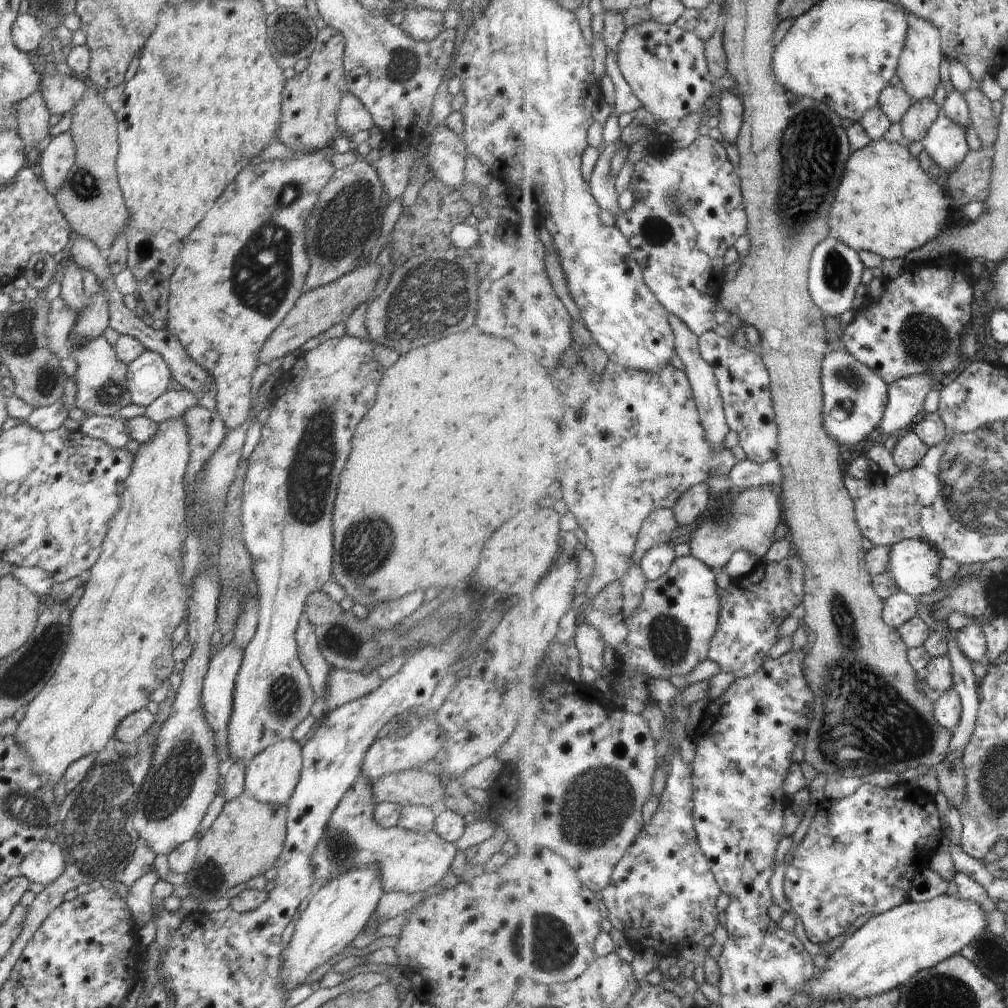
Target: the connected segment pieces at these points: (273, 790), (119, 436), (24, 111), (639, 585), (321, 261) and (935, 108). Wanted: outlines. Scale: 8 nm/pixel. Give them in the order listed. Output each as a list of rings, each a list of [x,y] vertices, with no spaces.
[[[292,738],[280,740],[246,763],[245,791],[259,802],[287,805],[298,785],[303,766],[302,747]]]
[[[100,415],[86,417],[80,423],[79,430],[94,440],[106,442],[108,446],[112,446],[116,450],[125,449],[126,444],[131,441],[128,432],[126,432],[126,420],[119,417]]]
[[[40,91],[16,104],[16,122],[18,136],[28,150],[48,142],[50,135],[48,126],[51,113],[48,111]]]
[[[633,560],[630,572],[624,574],[621,581],[622,592],[624,592],[623,614],[626,620],[630,620],[636,612],[642,610],[649,581],[642,564],[636,564],[636,560]]]
[[[358,158],[352,166],[346,166],[342,169],[336,169],[330,176],[330,180],[319,193],[319,201],[312,208],[311,217],[306,220],[305,245],[310,262],[310,270],[306,276],[305,291],[314,290],[326,286],[348,274],[361,263],[369,262],[371,251],[378,244],[380,232],[383,225],[383,206],[380,204],[382,198],[383,185],[380,176],[375,172],[373,166],[366,161]]]
[[[924,98],[922,102],[914,102],[911,111],[900,123],[904,134],[903,143],[909,146],[916,141],[923,142],[942,113],[934,98]]]

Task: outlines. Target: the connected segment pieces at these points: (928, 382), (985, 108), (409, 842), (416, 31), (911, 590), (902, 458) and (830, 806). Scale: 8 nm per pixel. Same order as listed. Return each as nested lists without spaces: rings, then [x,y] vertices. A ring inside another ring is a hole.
[[[910,376],[891,386],[891,400],[879,430],[890,436],[914,425],[916,416],[924,410],[926,398],[943,383],[934,376]]]
[[[978,86],[966,92],[964,98],[970,104],[974,128],[983,147],[994,148],[999,138],[1000,119],[994,116],[992,100]]]
[[[363,775],[348,788],[339,806],[332,812],[324,838],[316,846],[312,856],[314,879],[326,882],[342,876],[353,869],[376,864],[382,874],[382,891],[424,893],[428,888],[439,885],[440,880],[450,873],[458,848],[454,843],[443,840],[435,832],[413,832],[400,826],[382,828],[374,820],[374,796],[370,790],[371,780]]]
[[[412,7],[406,11],[399,25],[413,40],[433,40],[444,28],[444,14],[436,10]]]
[[[909,539],[892,546],[892,577],[898,582],[900,590],[914,597],[932,594],[942,588],[942,563],[942,554],[924,540]]]
[[[913,430],[897,442],[892,456],[900,471],[912,471],[923,463],[931,448]]]
[[[864,783],[846,798],[824,799],[818,805],[810,829],[789,864],[785,893],[793,914],[802,920],[810,941],[820,945],[846,934],[860,916],[872,913],[875,917],[910,900],[918,874],[916,864],[930,864],[944,844],[944,820],[940,817],[934,795],[908,783],[890,788]]]

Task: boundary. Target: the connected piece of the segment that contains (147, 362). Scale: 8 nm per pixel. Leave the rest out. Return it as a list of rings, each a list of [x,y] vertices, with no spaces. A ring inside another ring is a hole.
[[[147,349],[127,365],[127,370],[128,392],[134,405],[149,406],[168,391],[173,380],[162,356]]]

